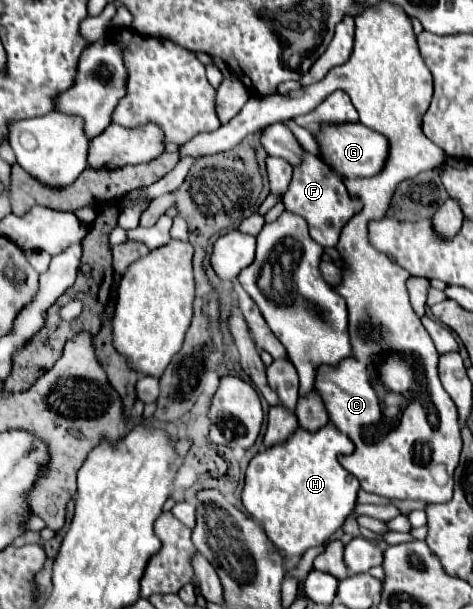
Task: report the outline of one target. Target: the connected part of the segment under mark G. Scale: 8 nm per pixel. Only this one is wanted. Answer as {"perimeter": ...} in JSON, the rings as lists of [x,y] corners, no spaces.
{"perimeter":[[[347,123],[347,125],[321,125],[321,129],[315,133],[315,141],[319,143],[321,161],[335,171],[335,175],[349,179],[349,177],[371,177],[377,175],[387,159],[387,141],[367,129],[361,123]]]}

